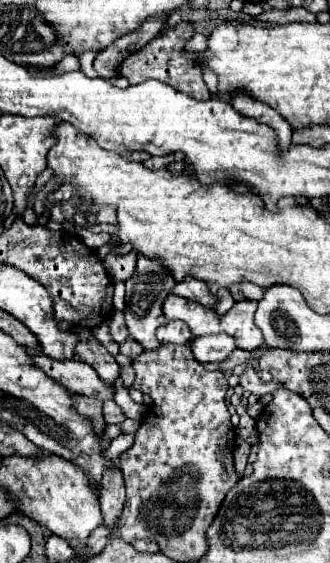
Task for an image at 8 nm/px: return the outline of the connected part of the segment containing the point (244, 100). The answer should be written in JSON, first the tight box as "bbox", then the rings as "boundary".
{"bbox":[229,90,293,152],"boundary":[[[235,90],[229,94],[229,104],[241,114],[241,116],[247,116],[247,118],[255,118],[257,122],[263,122],[271,128],[275,128],[277,136],[279,136],[279,148],[281,152],[287,150],[287,146],[291,144],[291,134],[293,134],[293,128],[289,126],[289,122],[279,114],[275,112],[271,106],[267,106],[265,102],[259,102],[259,100],[253,100],[253,96],[249,96],[247,92],[243,90]]]}

